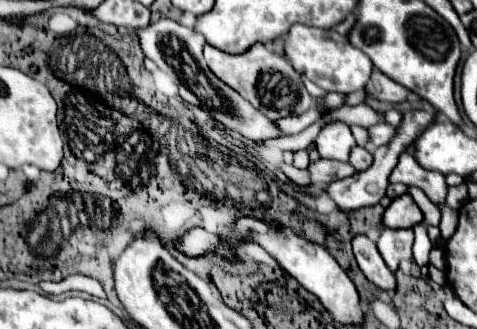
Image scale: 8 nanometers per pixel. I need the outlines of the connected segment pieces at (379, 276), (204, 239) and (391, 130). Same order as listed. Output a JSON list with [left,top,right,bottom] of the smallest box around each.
[[352,235,396,291],[178,229,230,255],[368,123,398,147]]

